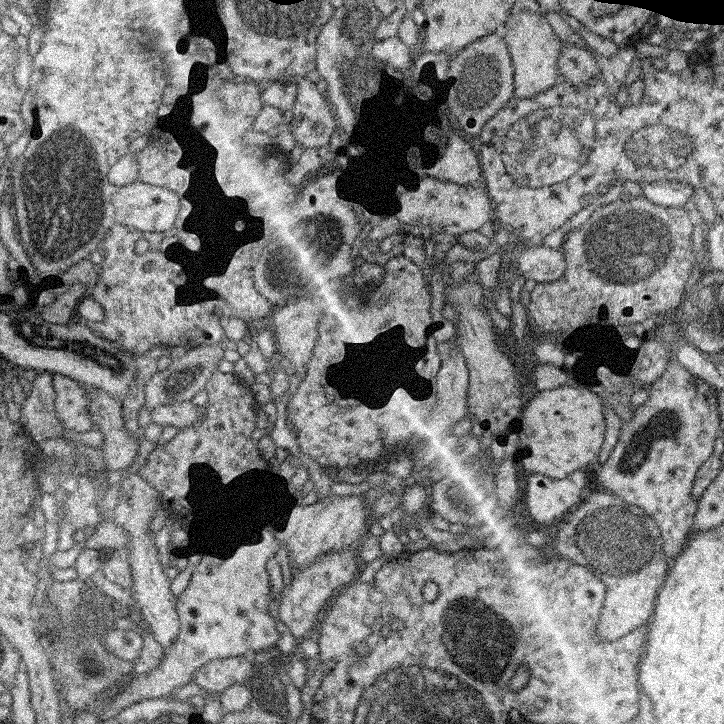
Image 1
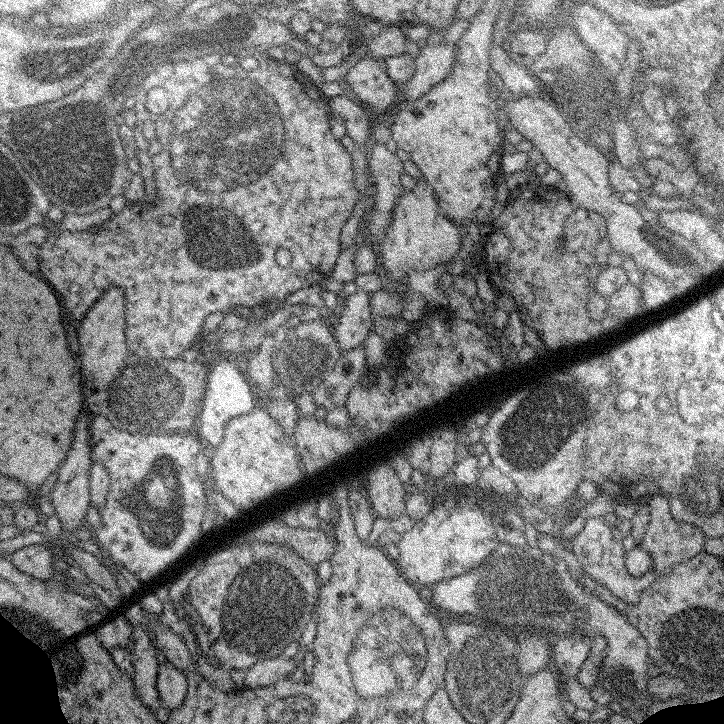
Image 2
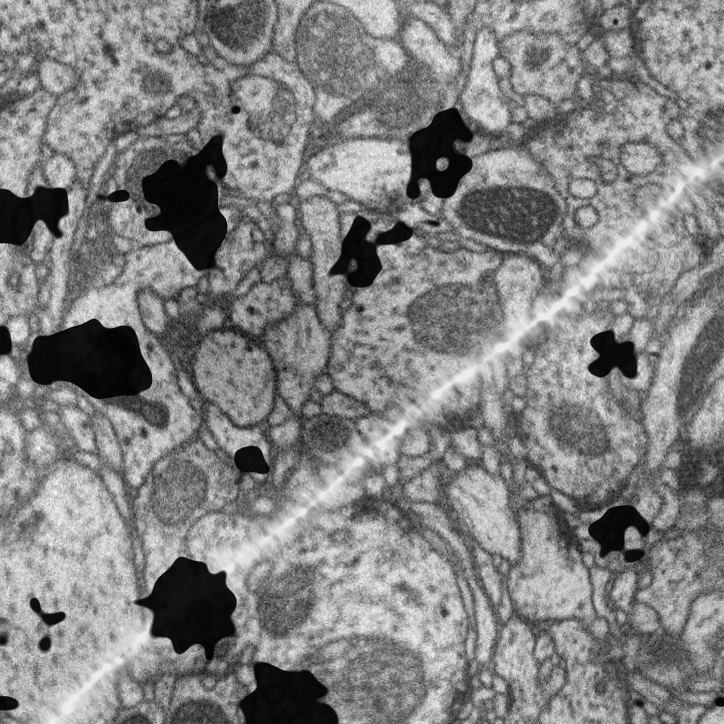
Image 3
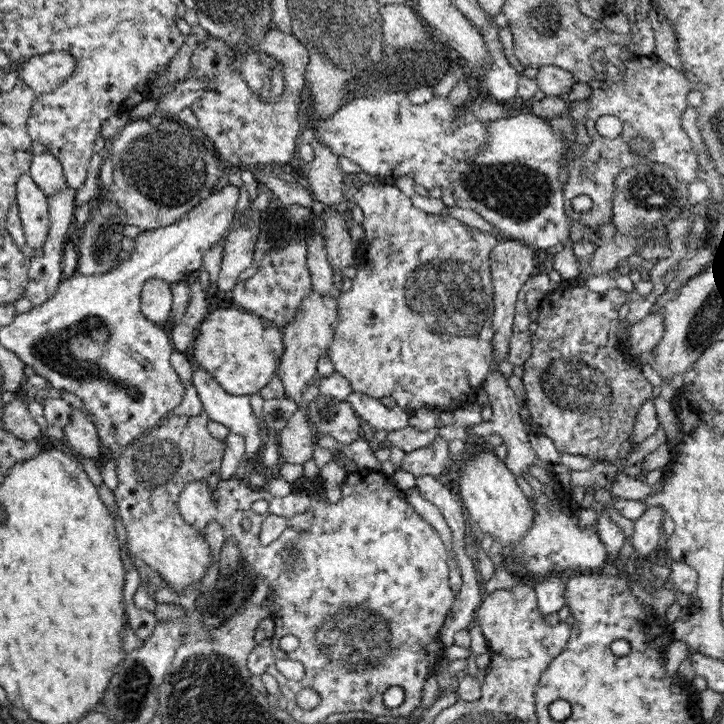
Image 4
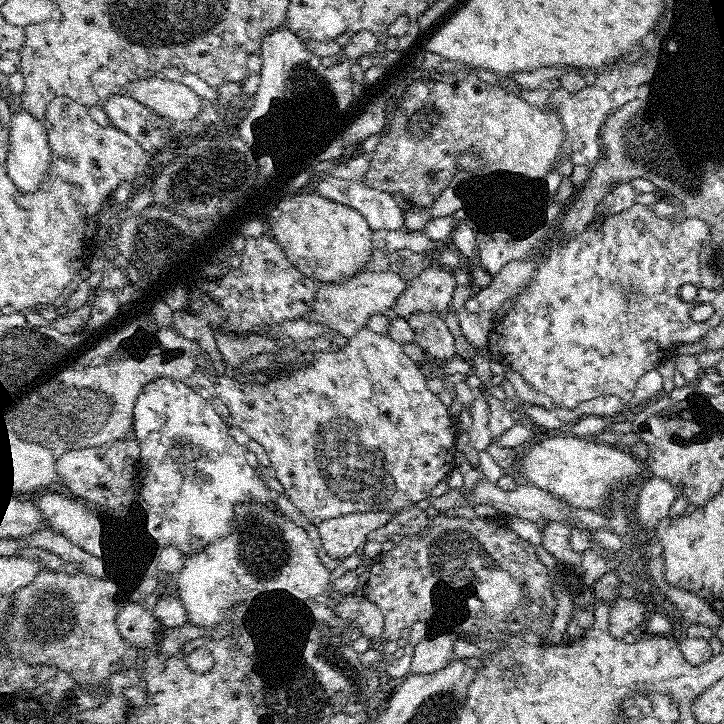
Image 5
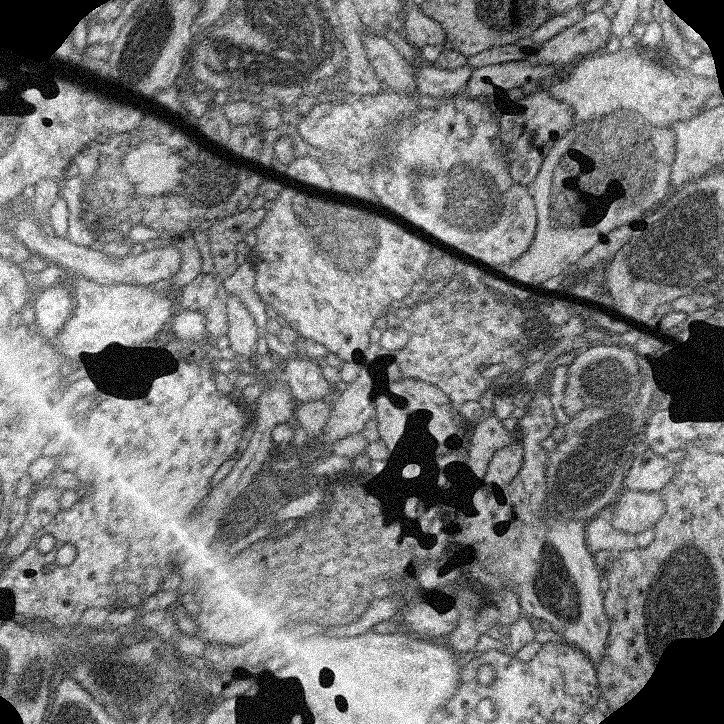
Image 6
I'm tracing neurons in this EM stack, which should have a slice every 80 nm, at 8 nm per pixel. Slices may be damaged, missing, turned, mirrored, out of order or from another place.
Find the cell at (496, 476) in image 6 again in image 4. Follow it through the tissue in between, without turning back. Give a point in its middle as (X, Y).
(156, 296)

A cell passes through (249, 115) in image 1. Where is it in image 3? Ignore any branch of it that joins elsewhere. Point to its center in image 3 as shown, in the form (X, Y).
(541, 65)

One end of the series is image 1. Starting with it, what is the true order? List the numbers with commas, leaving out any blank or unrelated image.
1, 2, 3, 4, 5, 6

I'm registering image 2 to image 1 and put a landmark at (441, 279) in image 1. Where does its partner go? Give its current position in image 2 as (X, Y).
(395, 475)

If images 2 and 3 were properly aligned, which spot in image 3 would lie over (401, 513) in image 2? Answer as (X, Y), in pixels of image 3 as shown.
(324, 207)

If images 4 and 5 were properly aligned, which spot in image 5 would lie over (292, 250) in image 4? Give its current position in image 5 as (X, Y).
(237, 299)

